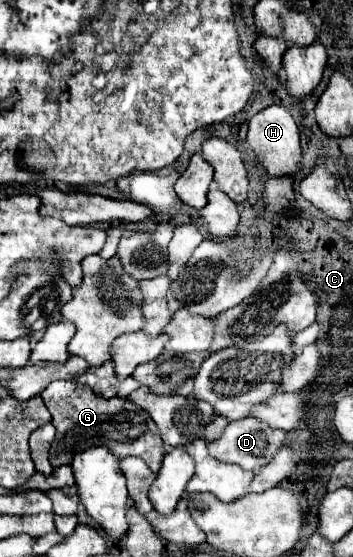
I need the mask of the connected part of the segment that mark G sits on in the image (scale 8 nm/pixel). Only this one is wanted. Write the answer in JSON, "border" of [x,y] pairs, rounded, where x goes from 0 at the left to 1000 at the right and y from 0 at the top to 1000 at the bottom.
{"border":[[[184,682],[150,686],[139,697],[127,697],[127,704],[116,704],[116,715],[150,747],[150,765],[161,768],[150,801],[139,808],[139,822],[156,840],[201,833],[212,811],[235,811],[258,801],[303,801],[331,822],[388,819],[411,826],[439,851],[450,847],[467,801],[439,758],[388,725],[343,711],[292,715],[241,689]]]}

